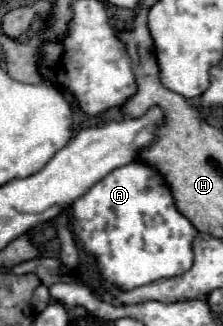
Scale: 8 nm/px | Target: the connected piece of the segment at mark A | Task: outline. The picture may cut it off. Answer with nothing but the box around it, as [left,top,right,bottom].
[72,161,196,291]

